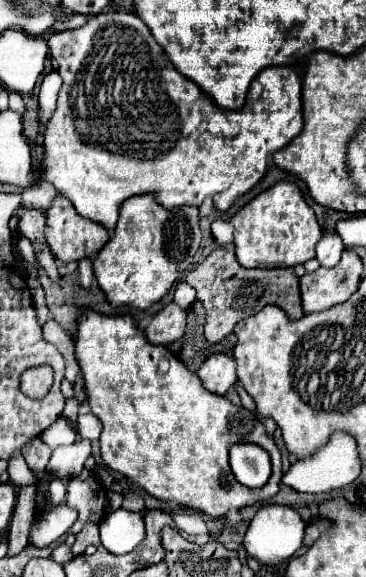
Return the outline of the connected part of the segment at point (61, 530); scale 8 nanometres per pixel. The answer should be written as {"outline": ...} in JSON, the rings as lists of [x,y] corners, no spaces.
{"outline":[[[57,505],[49,509],[41,519],[37,519],[31,527],[31,543],[37,547],[51,545],[59,541],[59,537],[67,535],[77,519],[77,511],[67,505]]]}

